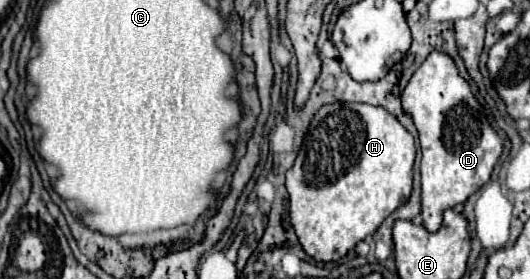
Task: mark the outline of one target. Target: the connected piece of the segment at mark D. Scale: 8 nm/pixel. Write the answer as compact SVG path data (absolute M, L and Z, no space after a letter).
M433 51L421 63L421 67L413 73L409 85L405 87L405 91L401 95L401 107L403 107L403 113L413 119L417 133L419 133L421 151L423 151L423 159L421 159L421 217L423 217L423 227L433 233L441 227L441 219L443 219L445 209L451 209L459 203L465 203L469 195L473 195L477 189L481 189L489 181L491 171L493 171L497 159L501 157L503 139L491 129L475 95L469 89L469 83L459 77L453 59L443 51Z

